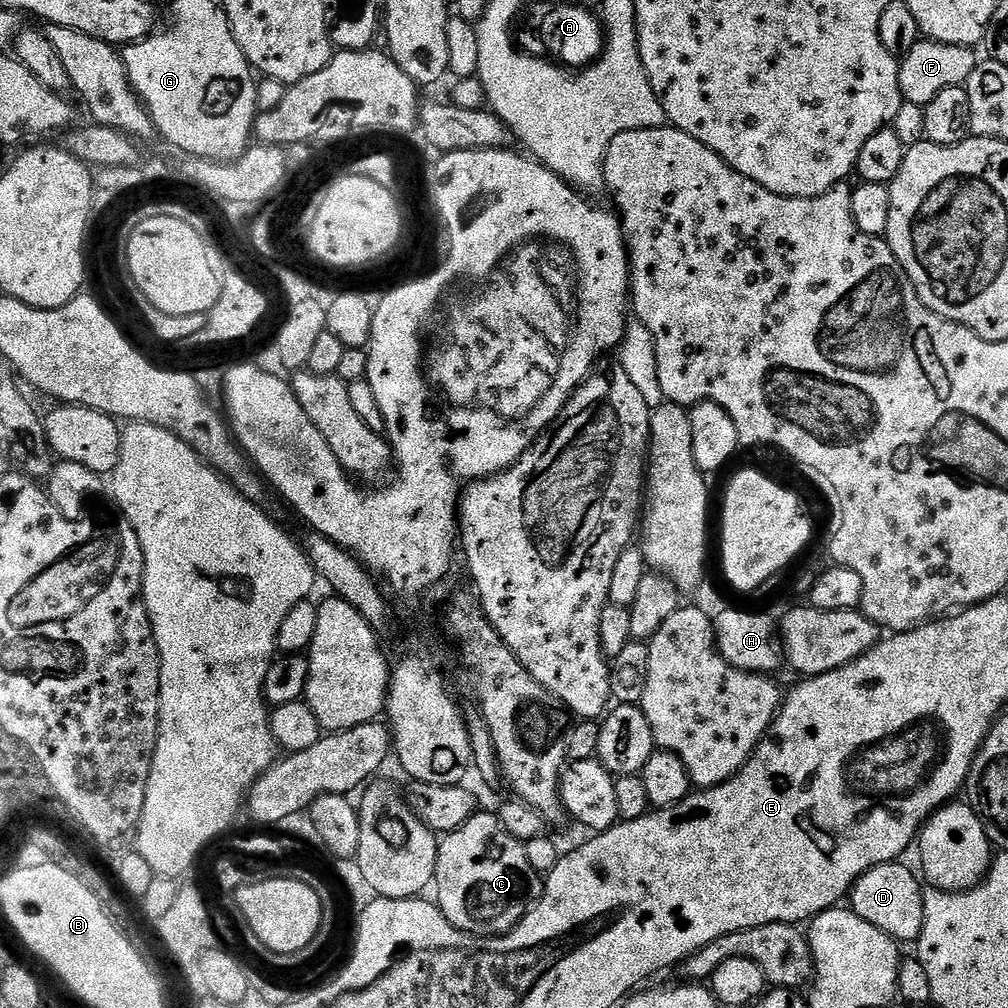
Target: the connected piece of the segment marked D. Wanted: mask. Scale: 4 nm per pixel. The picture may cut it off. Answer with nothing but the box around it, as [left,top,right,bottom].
[850,862,926,942]

